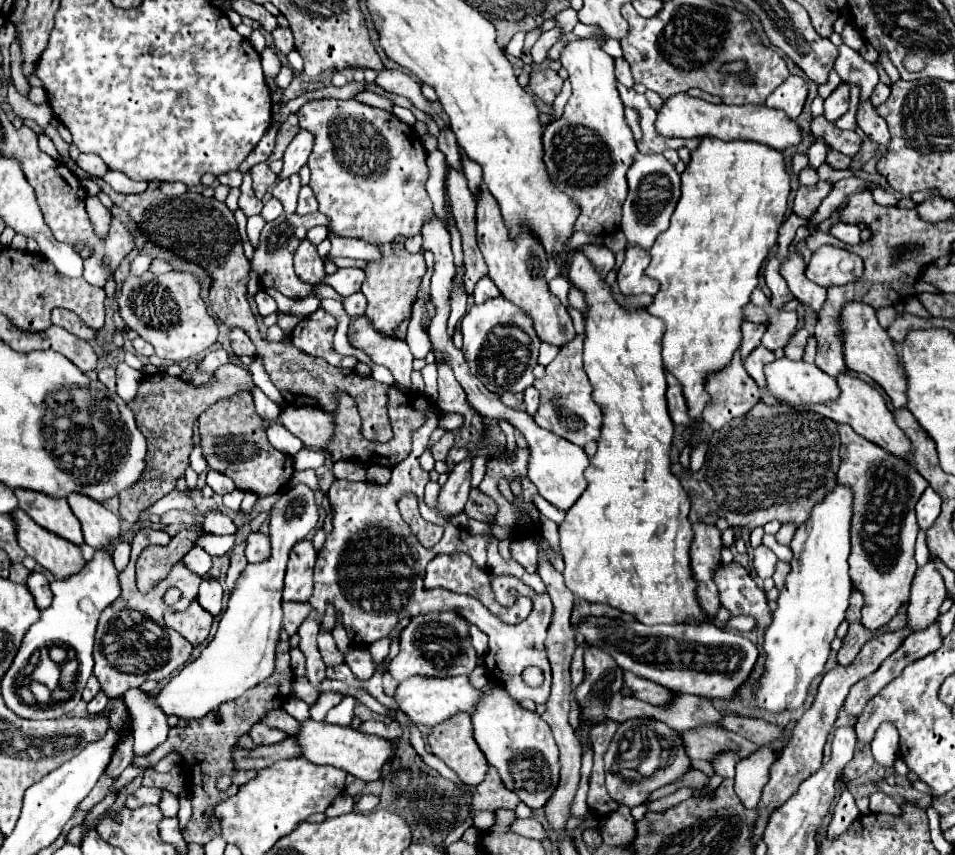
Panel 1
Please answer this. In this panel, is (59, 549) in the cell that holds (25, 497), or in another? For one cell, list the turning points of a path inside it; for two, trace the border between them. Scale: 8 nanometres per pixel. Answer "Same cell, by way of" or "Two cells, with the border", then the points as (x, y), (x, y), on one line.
Two cells, with the border (18, 507), (24, 510), (42, 528), (79, 545)

